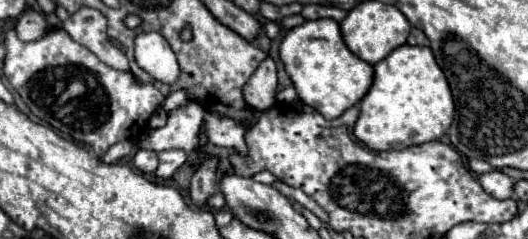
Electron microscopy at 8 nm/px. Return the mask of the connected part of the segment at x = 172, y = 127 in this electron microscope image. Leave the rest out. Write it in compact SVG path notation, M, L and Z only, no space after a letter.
M196 103L180 107L168 115L168 123L160 129L154 129L150 135L140 137L140 149L164 151L164 149L182 149L194 153L200 147L204 109Z

